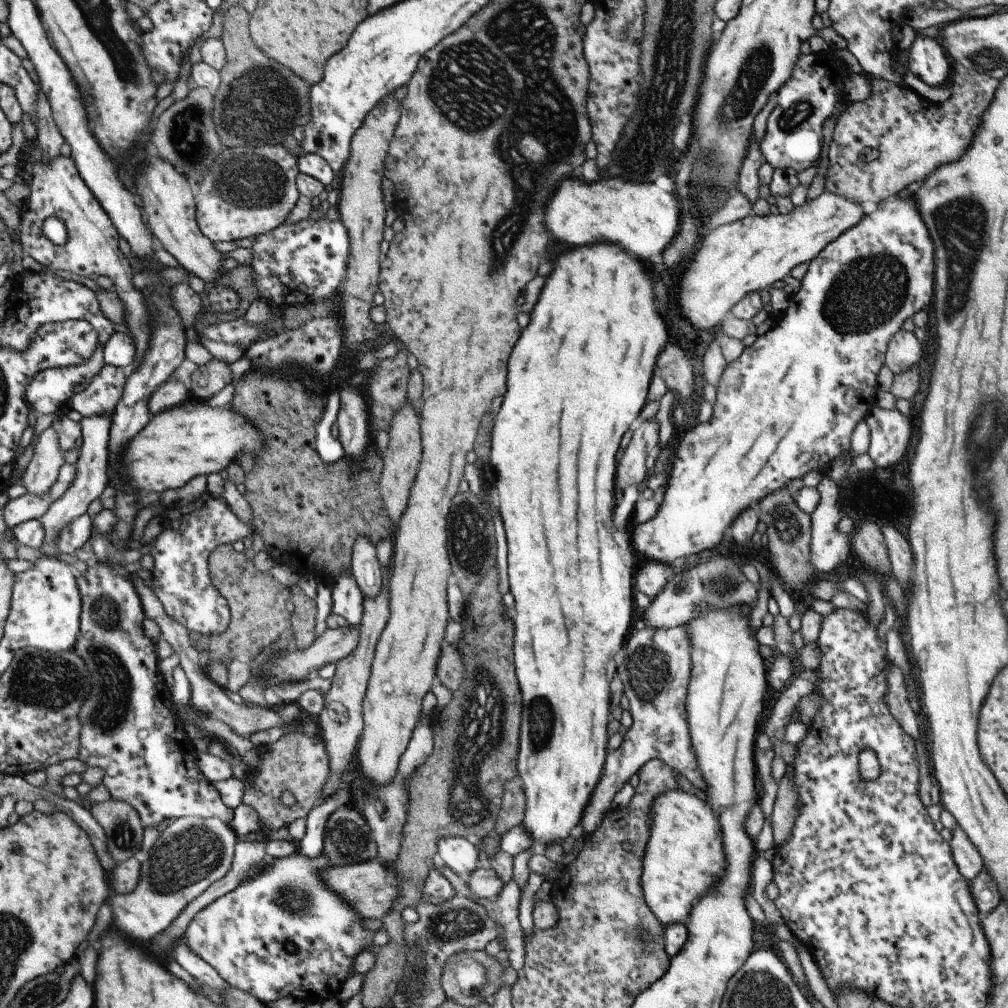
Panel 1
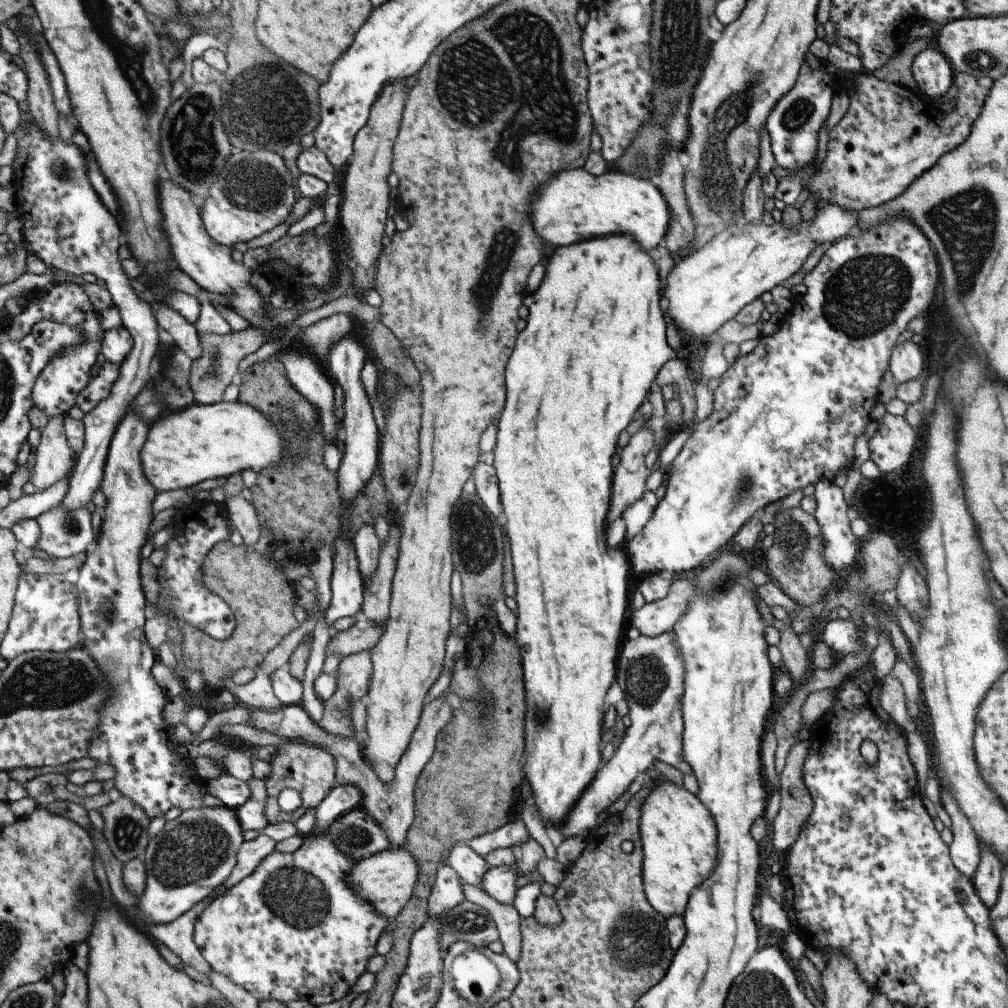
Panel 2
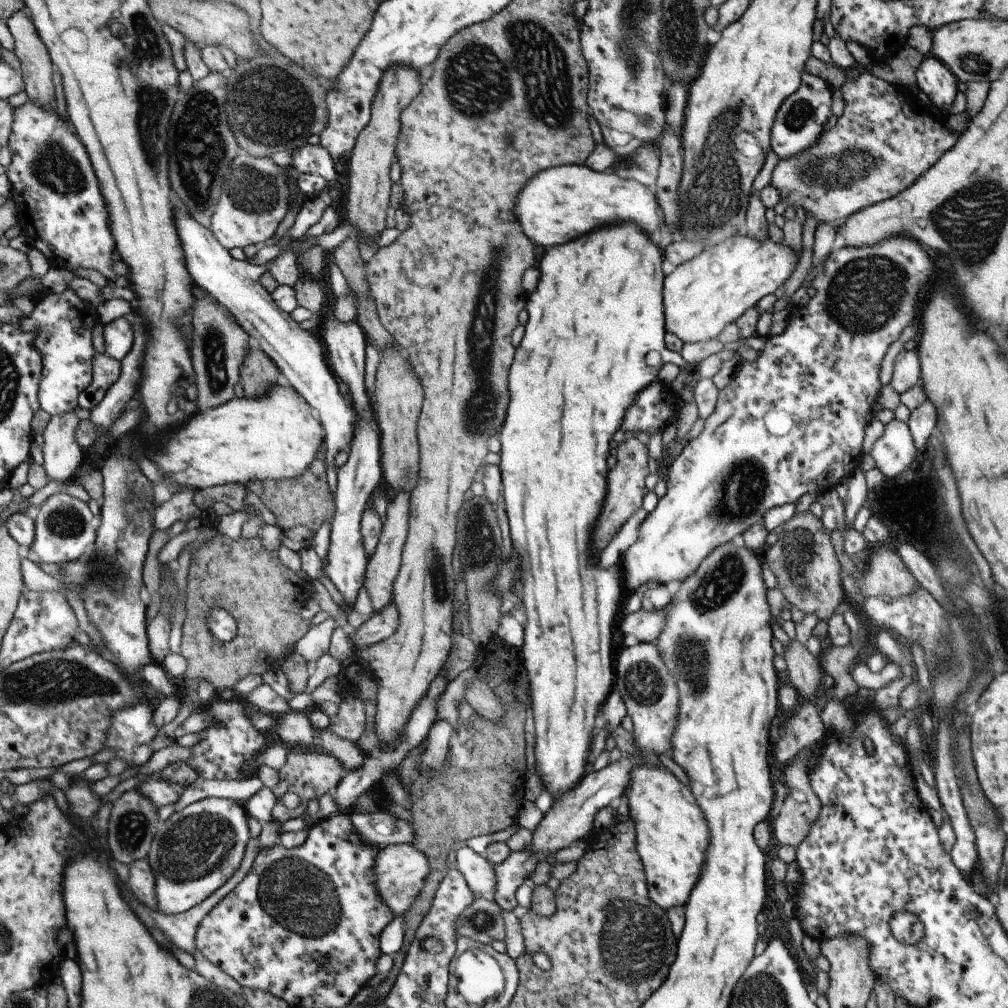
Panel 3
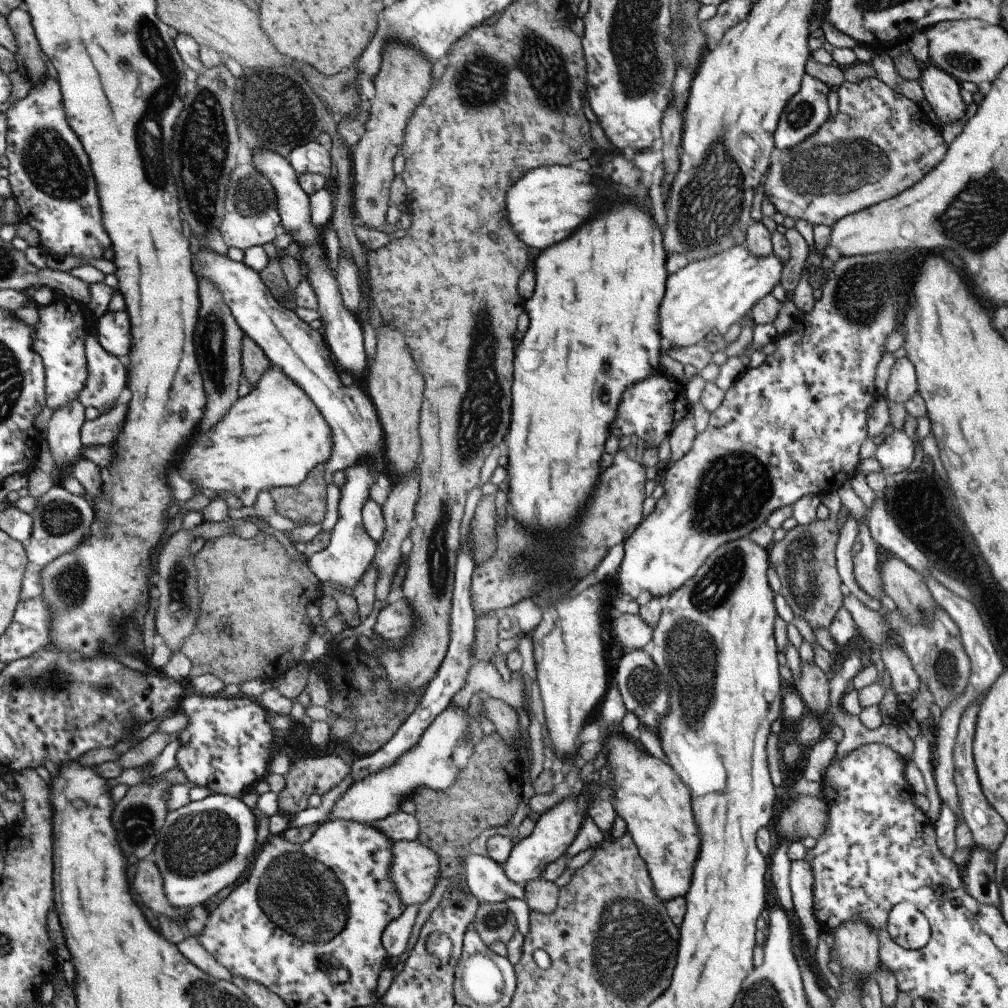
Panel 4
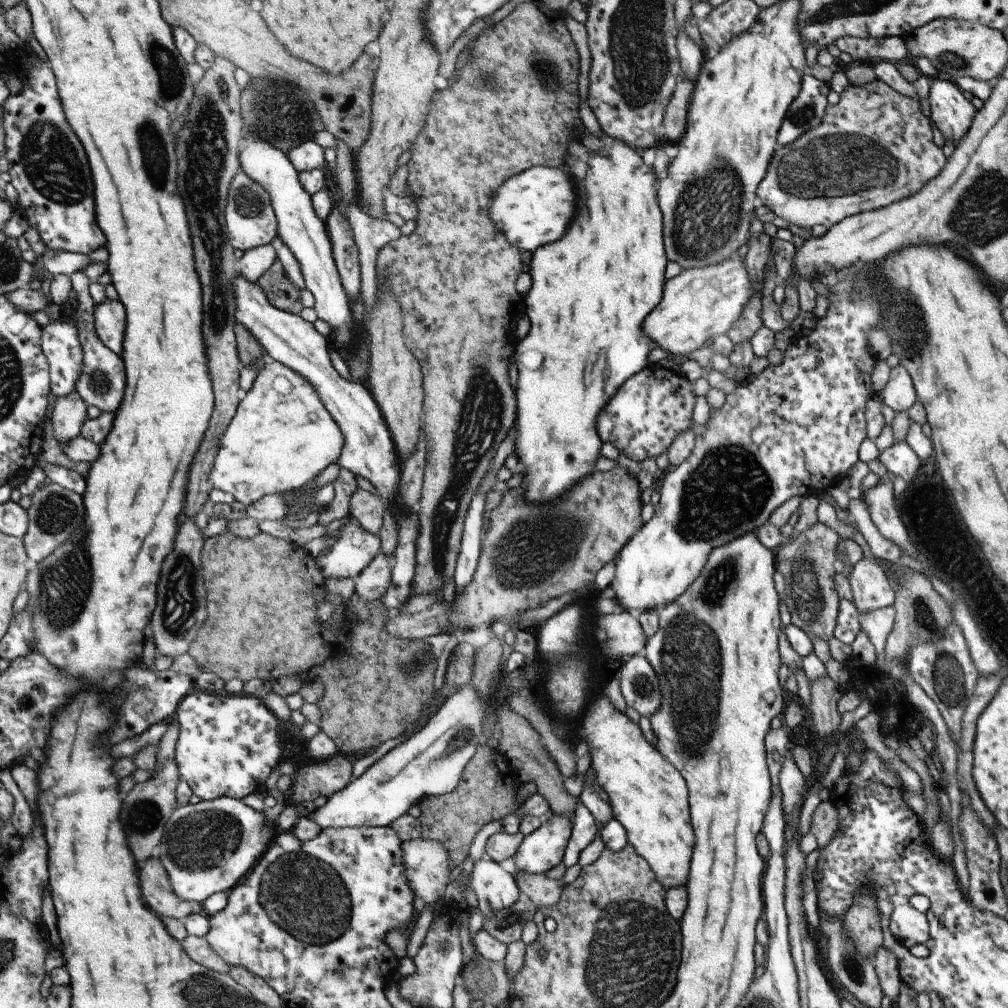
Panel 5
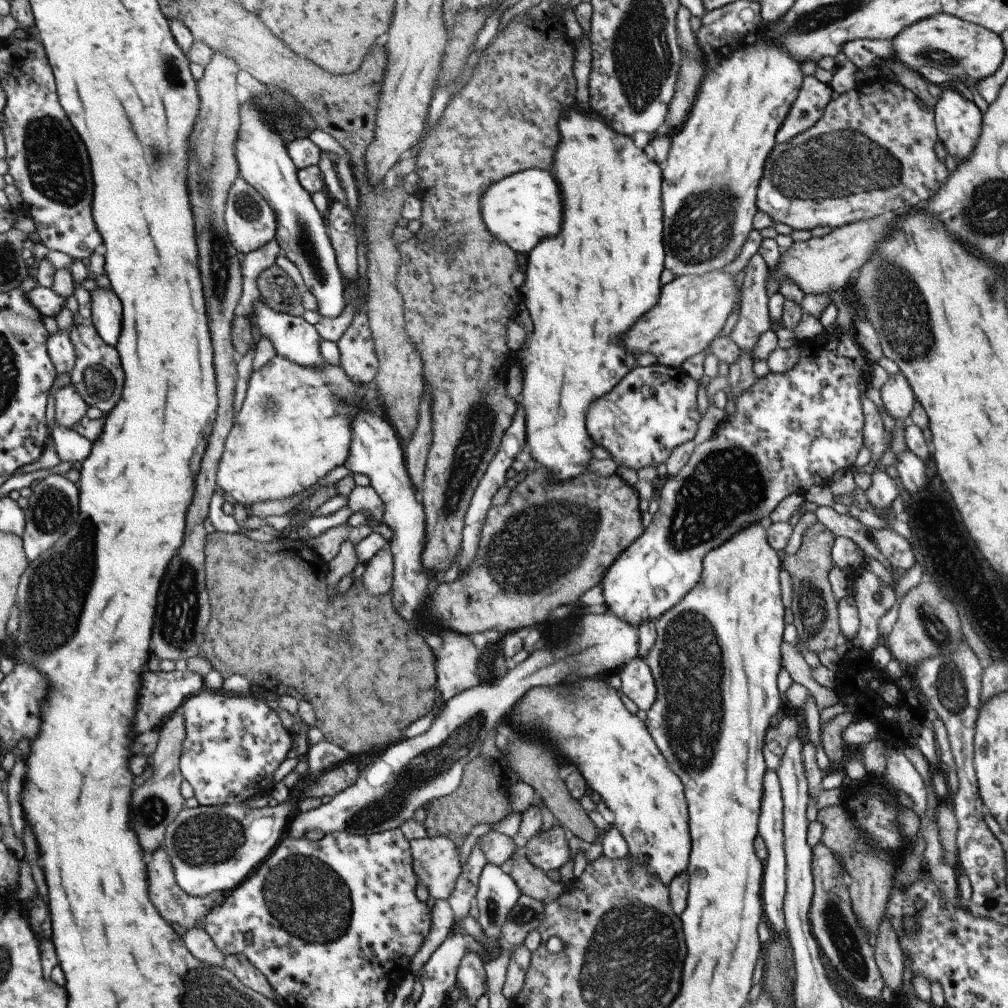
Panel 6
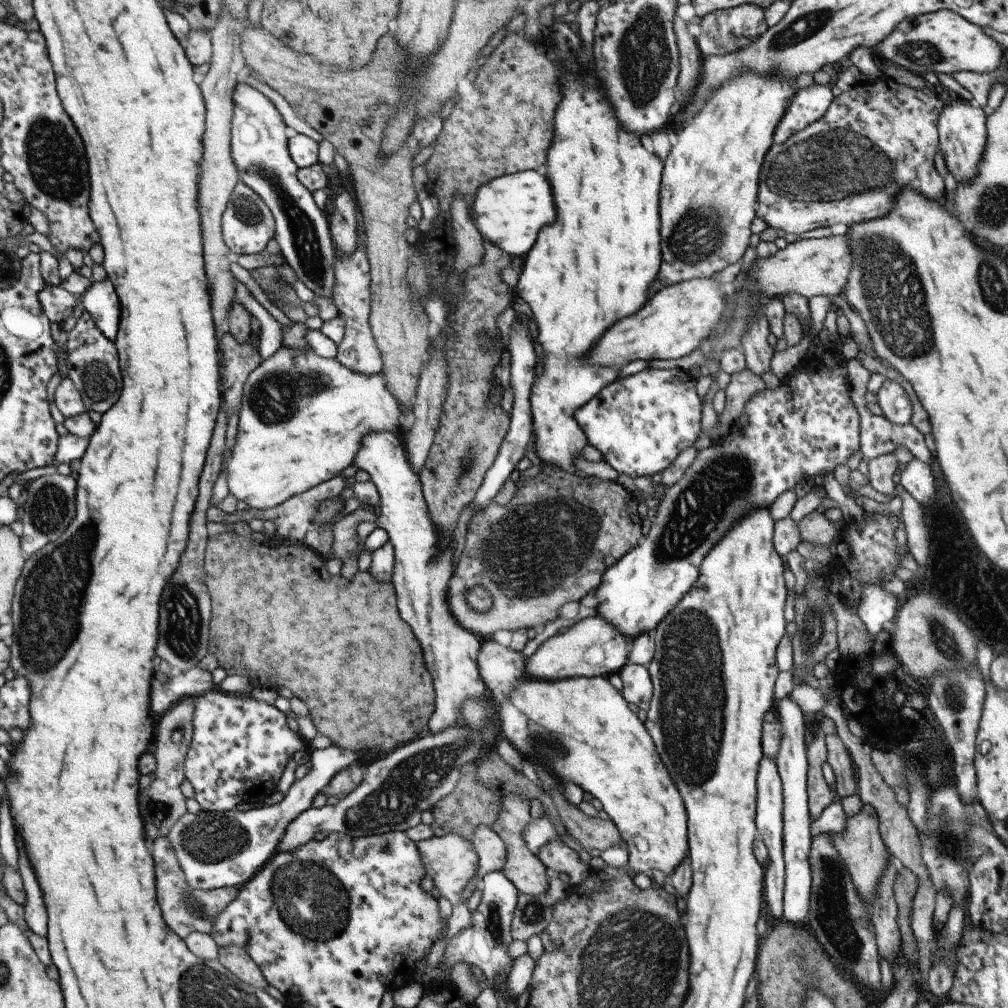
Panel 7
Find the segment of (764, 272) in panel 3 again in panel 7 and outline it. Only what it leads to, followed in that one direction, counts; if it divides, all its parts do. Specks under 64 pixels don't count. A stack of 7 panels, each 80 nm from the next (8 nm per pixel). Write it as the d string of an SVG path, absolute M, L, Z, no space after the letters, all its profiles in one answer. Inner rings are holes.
M691 278L661 287L645 302L643 309L617 320L611 328L607 328L607 332L603 332L591 348L585 362L595 366L622 368L637 359L675 360L689 355L699 348L711 330L718 330L715 324L723 314L728 290L728 285L721 284L714 278Z

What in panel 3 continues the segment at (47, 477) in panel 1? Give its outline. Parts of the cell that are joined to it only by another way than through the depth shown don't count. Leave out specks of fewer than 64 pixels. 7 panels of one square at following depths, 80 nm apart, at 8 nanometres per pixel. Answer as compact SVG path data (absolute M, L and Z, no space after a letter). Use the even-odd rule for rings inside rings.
M69 411L51 416L43 439L44 463L50 479L67 483L75 481L76 473L85 462L85 452L78 443L77 429L81 418Z

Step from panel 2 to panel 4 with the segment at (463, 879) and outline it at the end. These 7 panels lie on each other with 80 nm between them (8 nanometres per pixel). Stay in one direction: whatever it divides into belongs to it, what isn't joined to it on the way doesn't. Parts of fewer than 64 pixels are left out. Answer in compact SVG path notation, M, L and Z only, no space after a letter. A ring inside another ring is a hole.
M466 852L462 854L459 870L465 876L468 892L477 903L503 903L503 900L507 900L509 896L524 900L523 884L515 884L509 878L505 878L501 865L478 854L467 854Z

